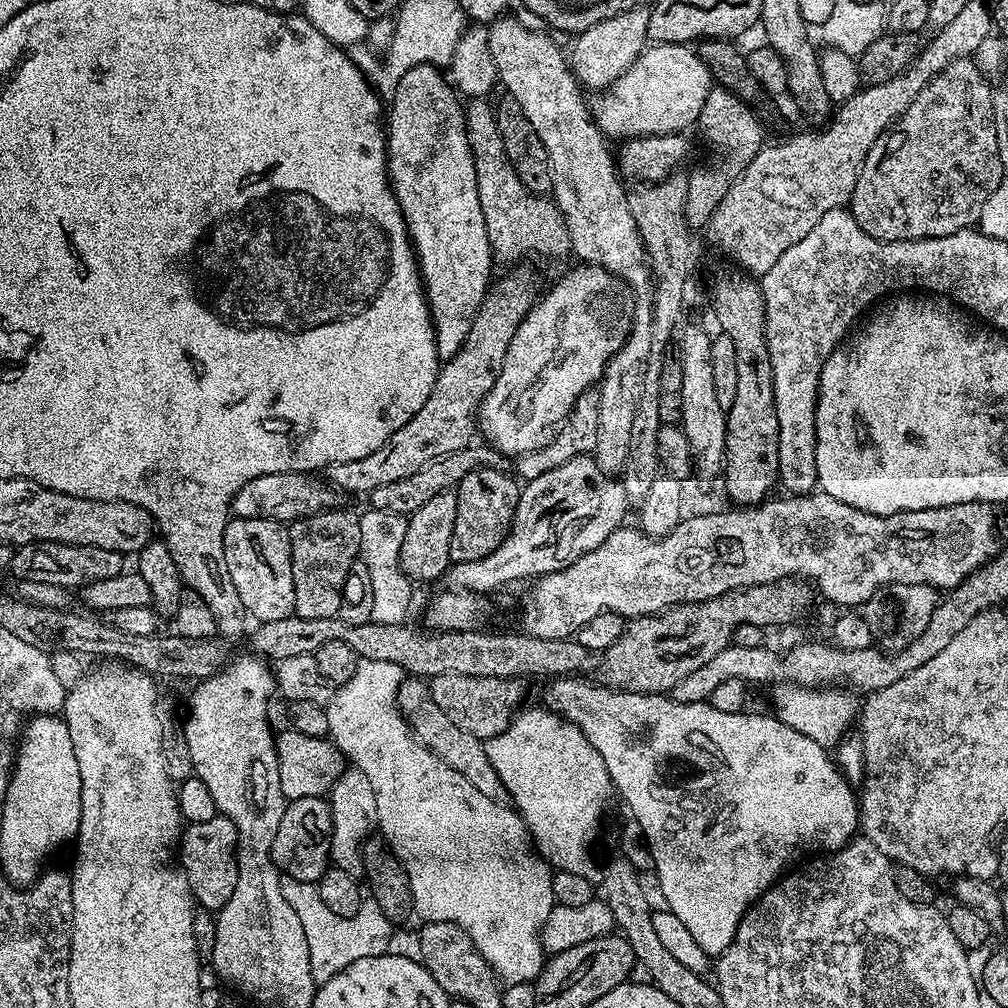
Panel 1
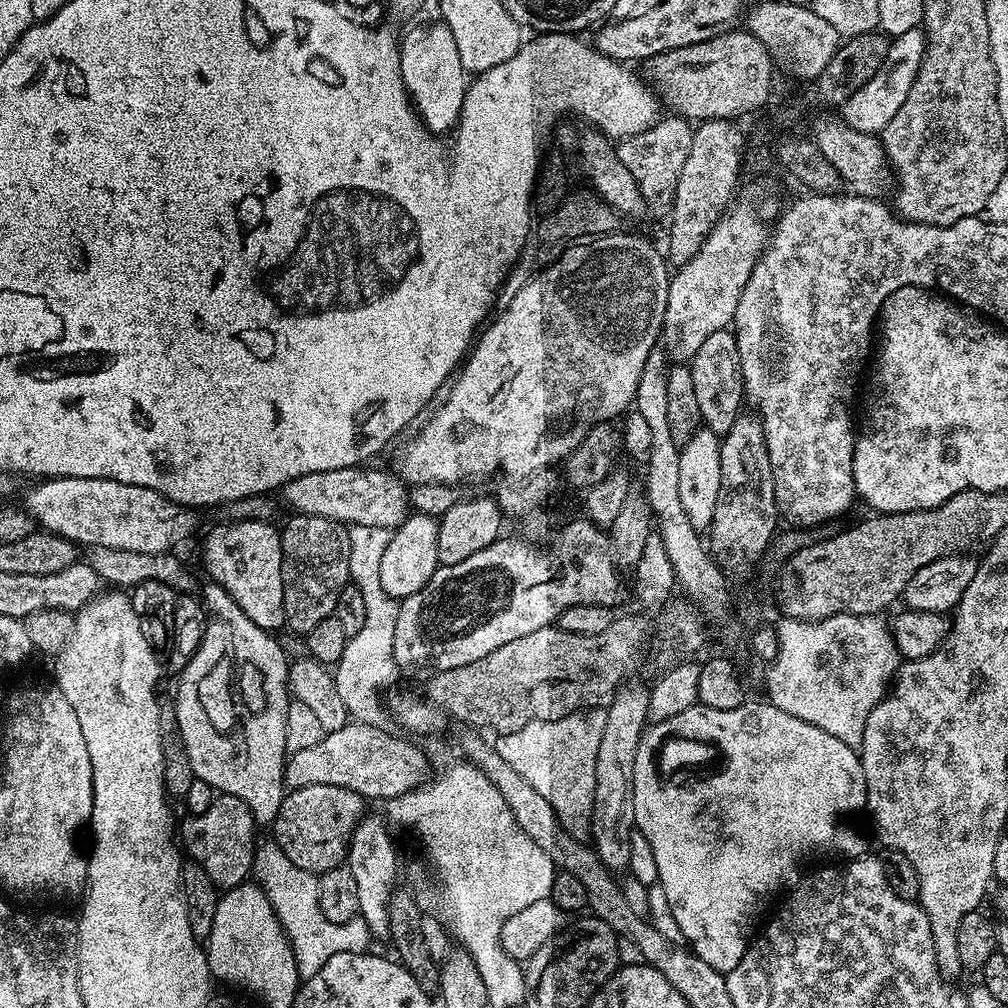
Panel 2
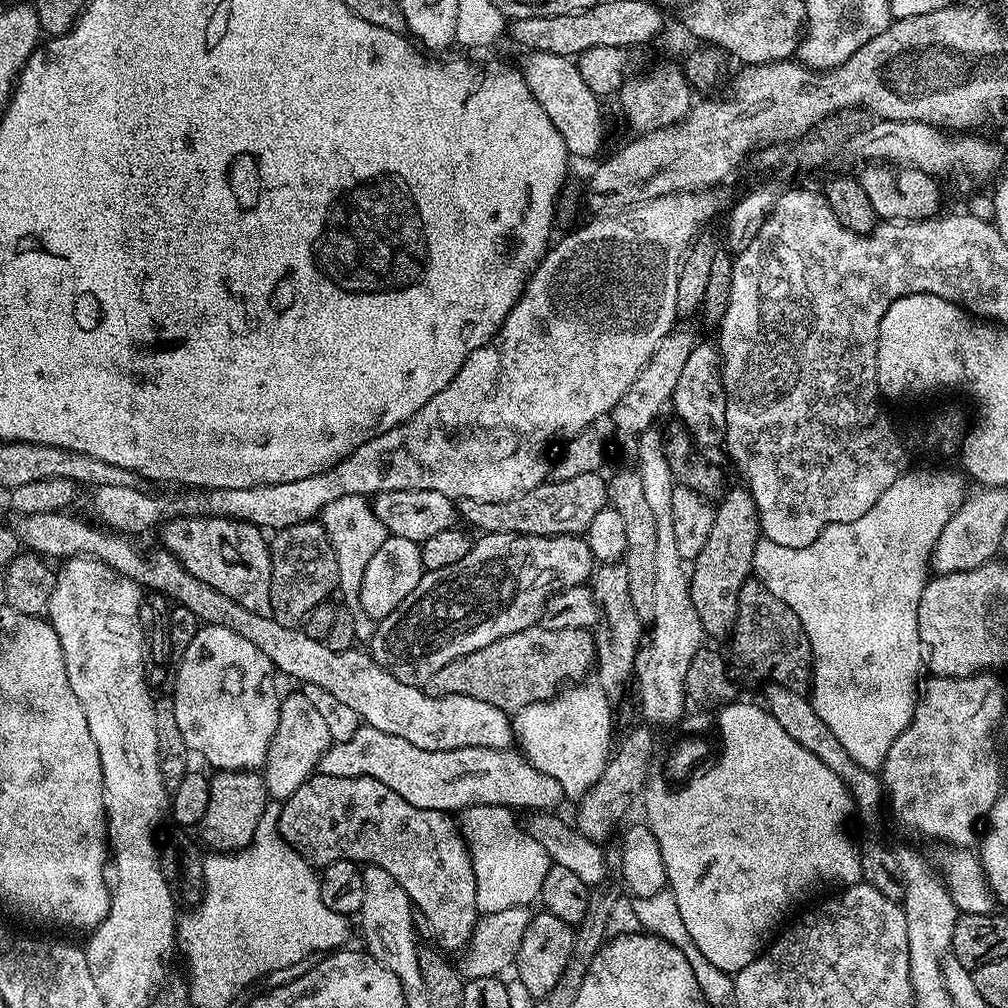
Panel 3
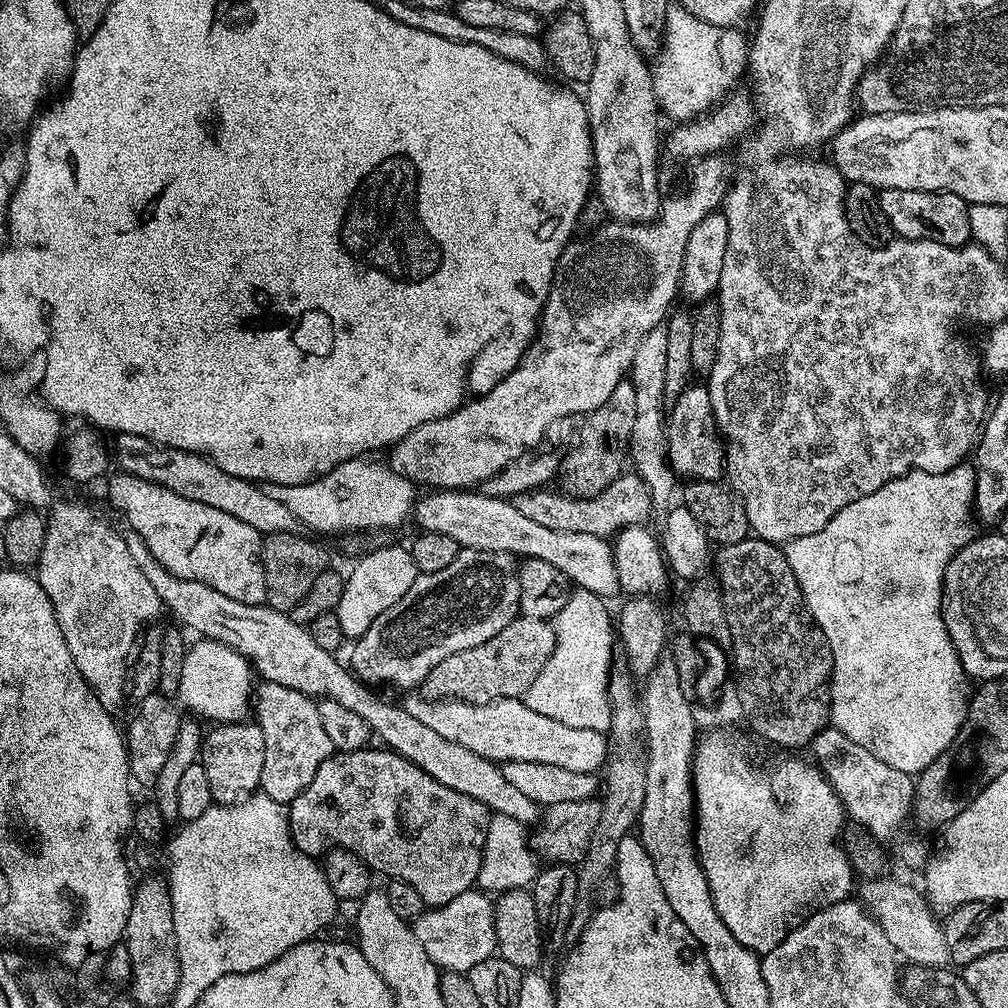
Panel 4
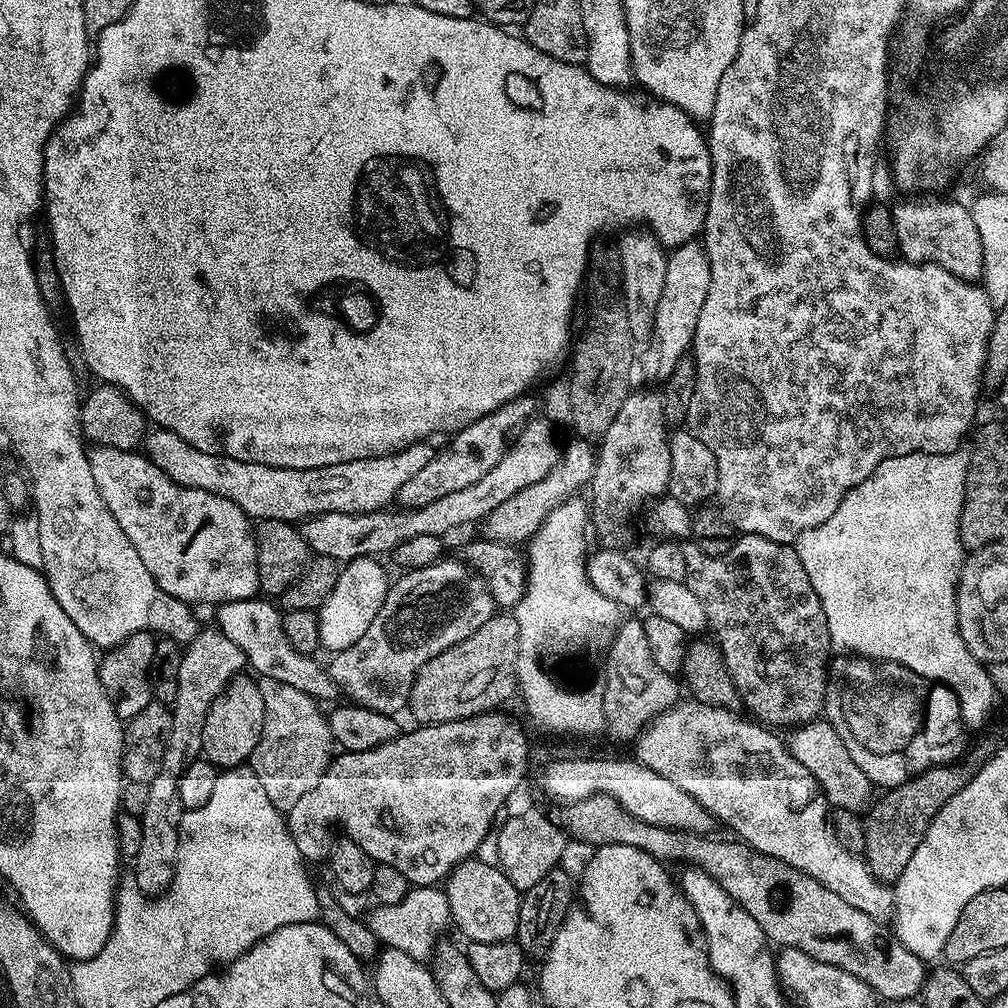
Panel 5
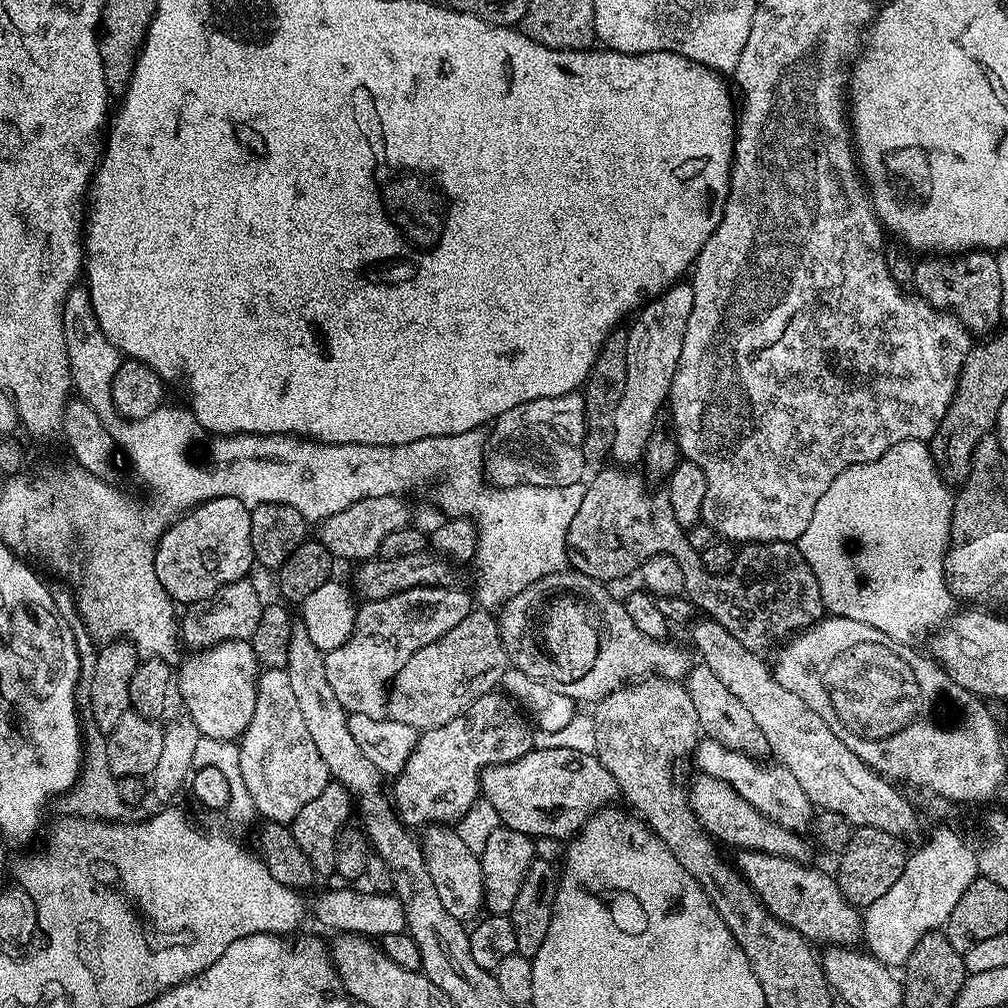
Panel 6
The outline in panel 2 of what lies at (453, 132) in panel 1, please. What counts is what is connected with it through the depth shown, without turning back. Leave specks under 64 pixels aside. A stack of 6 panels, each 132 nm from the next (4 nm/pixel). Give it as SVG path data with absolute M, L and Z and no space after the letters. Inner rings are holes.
M443 22L437 24L420 24L417 28L409 30L399 41L400 49L400 69L402 70L402 82L408 91L408 99L412 101L412 106L416 110L417 116L425 128L433 134L451 133L456 127L456 122L460 118L464 95L468 93L470 83L469 73L462 66L462 61L458 56L458 45L454 40L454 35Z

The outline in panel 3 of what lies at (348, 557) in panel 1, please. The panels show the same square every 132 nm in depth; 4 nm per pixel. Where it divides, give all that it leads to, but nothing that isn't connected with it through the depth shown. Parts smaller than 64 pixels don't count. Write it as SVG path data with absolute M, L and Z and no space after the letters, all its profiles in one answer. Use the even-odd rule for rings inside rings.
M307 520L289 528L281 528L271 537L270 547L270 610L272 617L282 626L299 628L303 625L306 614L314 610L314 606L325 603L331 592L337 591L338 558L334 554L334 546L326 534L323 524L316 520Z

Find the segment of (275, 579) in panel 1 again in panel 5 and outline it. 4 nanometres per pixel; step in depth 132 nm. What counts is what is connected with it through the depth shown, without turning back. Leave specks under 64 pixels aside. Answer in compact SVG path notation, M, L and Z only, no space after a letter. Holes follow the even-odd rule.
M96 446L88 452L88 461L94 483L98 485L98 494L102 494L118 526L122 526L134 550L138 550L138 558L142 558L146 570L150 570L154 582L166 594L189 606L219 606L235 600L253 599L260 579L256 565L256 534L250 517L230 498L215 490L207 492L204 486L189 486L184 482L175 484L165 469L159 468L147 455L139 456L138 453L136 450L121 452L119 448Z

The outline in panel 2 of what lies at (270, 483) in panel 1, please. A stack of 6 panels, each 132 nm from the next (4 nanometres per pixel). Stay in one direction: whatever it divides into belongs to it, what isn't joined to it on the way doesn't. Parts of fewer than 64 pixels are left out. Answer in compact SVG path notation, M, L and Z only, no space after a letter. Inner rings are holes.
M357 466L342 470L326 470L318 474L302 474L285 484L282 495L291 511L306 516L321 516L351 526L382 526L389 530L410 515L410 492L403 480L391 471L372 466Z

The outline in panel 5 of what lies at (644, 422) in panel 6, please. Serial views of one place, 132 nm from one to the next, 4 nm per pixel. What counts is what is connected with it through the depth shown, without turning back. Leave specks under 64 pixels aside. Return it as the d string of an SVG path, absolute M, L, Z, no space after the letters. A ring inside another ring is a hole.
M693 242L671 249L662 298L658 298L658 310L654 314L652 337L643 345L644 357L641 355L638 360L639 371L644 371L646 379L665 382L679 360L689 355L706 294L710 294L710 262L703 243Z

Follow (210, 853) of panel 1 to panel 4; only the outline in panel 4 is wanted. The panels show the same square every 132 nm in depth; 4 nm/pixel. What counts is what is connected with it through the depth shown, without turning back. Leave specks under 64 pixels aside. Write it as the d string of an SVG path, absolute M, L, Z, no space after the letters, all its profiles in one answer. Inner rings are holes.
M259 723L218 724L203 737L198 762L210 778L210 794L217 805L236 804L257 791L262 778L262 762L266 762L266 738Z

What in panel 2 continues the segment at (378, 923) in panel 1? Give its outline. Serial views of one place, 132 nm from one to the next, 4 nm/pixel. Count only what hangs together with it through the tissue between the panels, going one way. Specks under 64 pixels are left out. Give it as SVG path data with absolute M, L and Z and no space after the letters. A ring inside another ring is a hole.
M261 839L256 846L256 856L252 859L252 872L255 883L270 898L270 906L280 920L288 941L292 944L296 965L300 971L301 981L314 978L334 954L350 954L351 952L367 952L374 940L372 931L362 919L350 922L330 922L326 914L322 914L322 906L318 904L318 876L310 870L302 870L302 866L294 866L286 854L277 846L275 839Z

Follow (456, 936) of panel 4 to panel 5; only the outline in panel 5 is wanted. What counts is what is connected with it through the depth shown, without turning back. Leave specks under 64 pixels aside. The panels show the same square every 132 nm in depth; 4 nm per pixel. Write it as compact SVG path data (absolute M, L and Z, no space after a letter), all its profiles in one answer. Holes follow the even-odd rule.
M436 886L413 887L406 898L402 898L402 902L394 902L394 906L376 904L373 909L366 916L366 923L381 945L402 950L402 954L410 954L410 958L421 962L431 961L441 939L439 936L452 924L446 894Z

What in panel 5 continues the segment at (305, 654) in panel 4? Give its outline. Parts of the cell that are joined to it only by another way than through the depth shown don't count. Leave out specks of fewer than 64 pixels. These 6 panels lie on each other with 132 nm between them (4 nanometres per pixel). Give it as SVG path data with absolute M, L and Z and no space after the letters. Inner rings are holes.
M264 598L250 600L235 600L234 603L224 603L217 607L215 623L219 631L226 634L236 646L243 650L245 659L261 677L274 678L275 681L285 682L294 689L300 689L307 696L320 702L330 700L338 694L336 683L329 673L318 664L315 657L302 655L294 650L290 640L286 638L284 620L281 611Z

